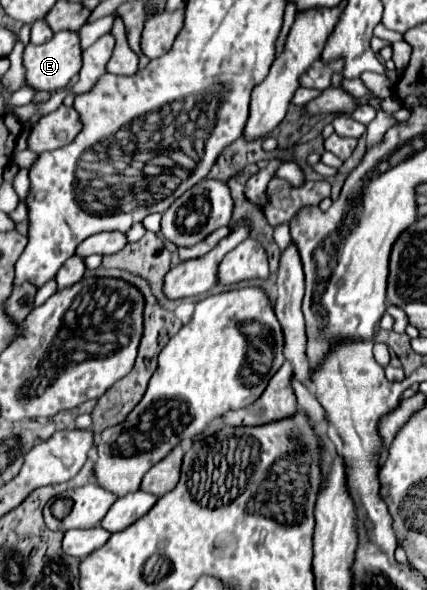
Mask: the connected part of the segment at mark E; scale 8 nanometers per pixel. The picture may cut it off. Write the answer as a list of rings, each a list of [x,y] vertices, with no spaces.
[[[57,32],[49,42],[41,46],[27,46],[23,52],[23,68],[25,68],[25,82],[35,90],[55,92],[69,84],[69,80],[81,68],[81,48],[77,32]]]

